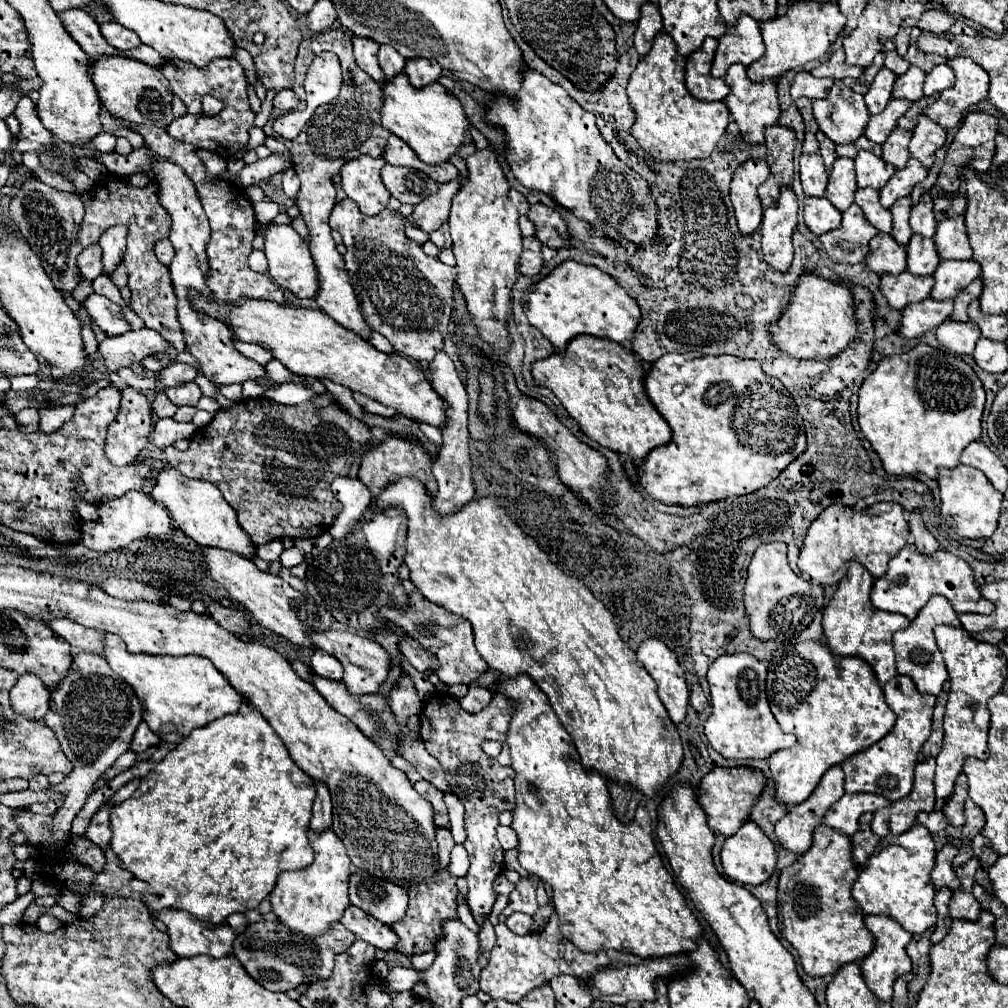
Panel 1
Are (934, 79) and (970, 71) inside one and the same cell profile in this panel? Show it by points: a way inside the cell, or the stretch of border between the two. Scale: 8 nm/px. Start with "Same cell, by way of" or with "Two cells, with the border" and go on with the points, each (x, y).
Two cells, with the border (938, 94), (951, 88), (955, 82), (954, 71), (948, 66), (948, 63)

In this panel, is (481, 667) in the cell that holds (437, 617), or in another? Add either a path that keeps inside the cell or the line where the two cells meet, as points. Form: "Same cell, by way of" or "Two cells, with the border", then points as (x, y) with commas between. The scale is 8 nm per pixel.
Same cell, by way of (434, 628), (466, 652)

